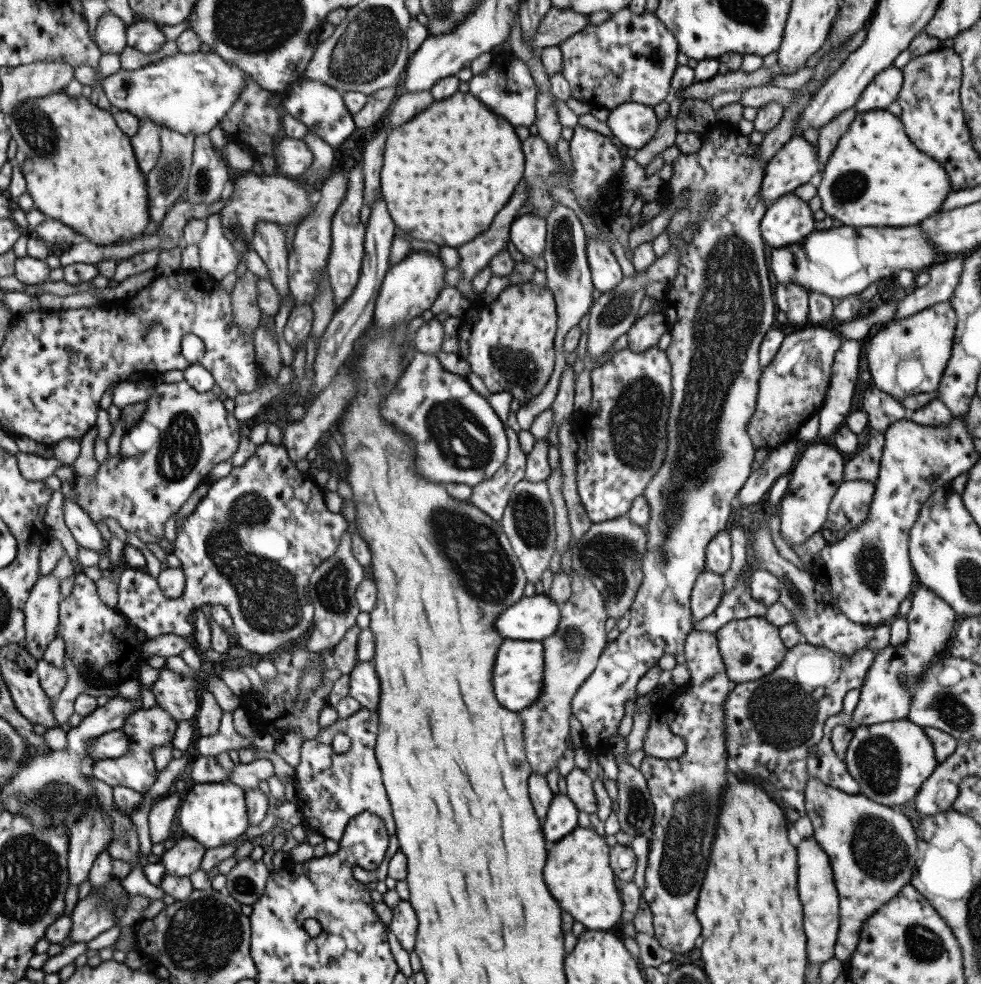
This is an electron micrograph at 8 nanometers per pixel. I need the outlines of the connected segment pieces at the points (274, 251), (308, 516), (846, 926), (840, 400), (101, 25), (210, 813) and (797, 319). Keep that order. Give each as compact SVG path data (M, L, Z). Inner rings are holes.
M259 221L249 242L267 267L270 283L279 297L290 294L287 284L287 255L284 229L275 223Z
M263 443L256 446L253 456L249 456L242 466L233 467L225 478L221 478L209 486L205 497L201 498L192 513L185 517L183 526L176 533L172 554L181 562L179 568L184 574L184 589L180 597L171 600L171 598L163 596L157 582L155 582L155 578L151 577L144 569L124 567L124 570L118 574L116 608L135 628L142 630L147 639L169 633L187 638L192 633L192 624L187 622L187 615L193 615L194 608L208 604L220 604L226 608L231 617L233 632L237 636L239 646L257 654L270 653L271 655L279 649L299 641L301 634L304 634L303 630L312 625L313 607L307 594L308 578L321 562L329 560L335 554L335 550L339 546L339 539L342 537L346 527L347 522L340 513L330 512L325 507L322 489L318 487L318 484L306 471L299 471L295 468L295 464L289 460L289 456L285 453L283 447Z
M808 777L803 794L805 815L812 824L812 836L829 857L832 879L838 895L838 930L833 957L846 964L855 952L859 932L867 918L893 896L897 896L899 889L910 881L918 839L907 816L895 807L883 806L859 792L846 793L827 786L814 777Z
M843 339L839 350L833 354L831 376L818 412L817 439L821 442L835 434L849 416L853 386L857 377L857 366L861 351L861 340Z
M105 13L101 15L95 25L93 40L102 54L119 54L126 45L126 25L115 15Z
M228 780L205 784L193 783L180 801L177 824L183 836L196 840L206 849L229 845L243 835L249 825L242 788Z
M777 283L775 287L775 306L785 313L787 323L801 328L808 320L808 292L795 283Z

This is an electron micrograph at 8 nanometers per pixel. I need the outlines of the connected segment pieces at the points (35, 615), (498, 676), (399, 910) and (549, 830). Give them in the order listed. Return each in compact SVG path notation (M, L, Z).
M52 573L39 576L22 608L25 631L23 647L37 661L43 658L58 627L58 606L62 600L59 583Z
M502 639L493 664L493 696L511 712L531 706L543 684L543 645L541 641Z
M400 900L391 912L390 932L407 953L414 950L418 921L408 901Z
M557 793L552 795L545 818L541 822L544 842L547 846L562 839L577 827L578 810L567 798L567 795Z

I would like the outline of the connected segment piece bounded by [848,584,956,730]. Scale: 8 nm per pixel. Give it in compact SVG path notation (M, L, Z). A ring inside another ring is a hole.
M922 584L916 586L910 597L910 609L904 615L908 624L907 640L900 645L887 645L876 649L875 656L859 687L859 699L851 713L848 727L852 730L860 726L905 719L911 704L909 688L922 680L919 674L928 669L930 662L947 656L955 612ZM900 674L906 676L902 683L899 682Z

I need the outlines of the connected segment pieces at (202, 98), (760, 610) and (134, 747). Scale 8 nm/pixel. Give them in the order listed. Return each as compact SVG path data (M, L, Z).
M211 50L205 53L201 51L191 54L176 53L133 71L119 70L103 79L101 87L111 109L128 112L137 118L151 119L158 127L163 125L181 134L191 133L195 138L197 135L207 134L237 100L247 74L233 65Z
M747 564L747 568L739 571L735 585L731 590L722 593L719 604L711 614L694 622L694 630L714 634L716 630L732 620L762 617L765 614L766 606L753 600L748 589L750 574L747 570L753 571L753 568L756 568L755 565Z
M156 703L152 708L139 708L133 711L119 729L128 740L128 746L130 746L128 751L117 758L101 759L94 762L91 767L93 777L109 786L126 786L135 792L144 794L155 782L157 774L153 766L151 750L172 741L176 720L173 720L171 715Z

